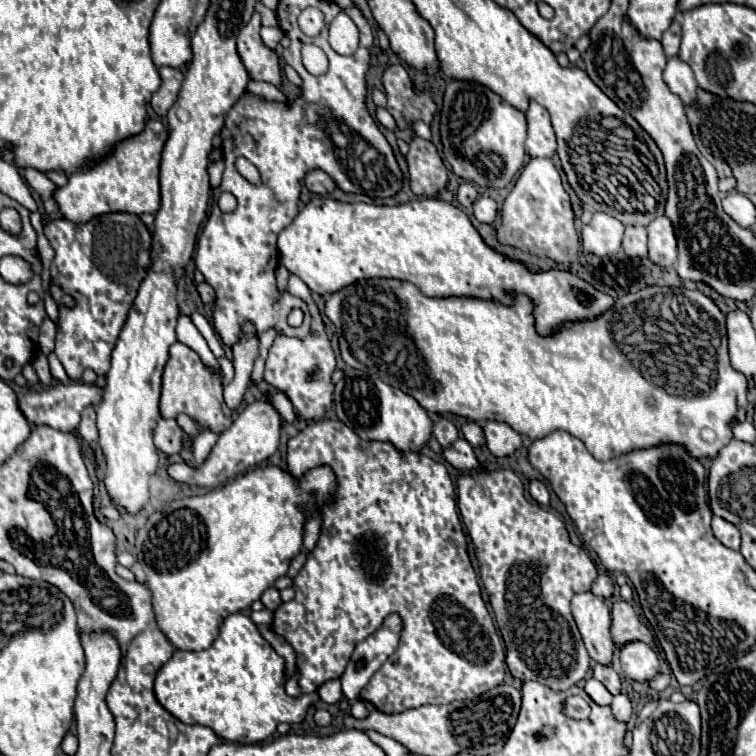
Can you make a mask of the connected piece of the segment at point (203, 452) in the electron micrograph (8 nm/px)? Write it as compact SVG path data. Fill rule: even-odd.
M200 429L200 435L194 437L192 449L194 449L194 457L196 457L198 465L208 457L208 453L210 453L212 445L216 443L216 439L218 439L218 433L212 433L208 429Z

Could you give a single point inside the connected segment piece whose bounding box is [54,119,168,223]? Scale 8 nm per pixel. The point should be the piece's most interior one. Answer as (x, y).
(127, 180)

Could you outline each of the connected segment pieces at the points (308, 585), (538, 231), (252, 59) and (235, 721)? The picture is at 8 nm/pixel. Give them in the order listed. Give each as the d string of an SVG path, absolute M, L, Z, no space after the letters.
M322 419L322 421L312 421L308 423L296 437L290 439L290 467L288 471L292 475L300 475L316 465L332 465L336 477L338 477L338 497L332 505L328 505L328 509L322 509L322 535L318 545L314 547L314 551L308 555L304 567L300 569L300 573L294 577L294 591L296 597L288 603L282 603L276 611L274 611L274 621L272 621L272 629L274 633L278 633L280 637L284 637L296 651L296 667L298 667L298 685L302 689L302 693L314 693L322 683L330 681L330 679L338 679L342 675L344 665L348 663L352 649L356 643L360 643L362 639L366 639L370 633L374 633L386 615L390 613L400 613L404 619L404 629L402 629L402 637L400 637L400 645L398 649L390 655L390 659L372 675L372 679L368 681L368 685L362 689L362 699L370 701L376 709L384 711L384 713L400 713L404 709L414 709L426 703L450 703L450 701L462 701L462 699L474 699L482 693L486 693L488 689L496 687L502 683L504 679L504 643L500 643L500 637L496 633L494 621L482 601L482 593L478 587L478 575L470 563L468 557L468 539L464 535L464 527L458 515L458 507L456 507L456 489L454 483L446 471L446 467L426 455L420 453L404 453L394 449L390 443L380 443L380 441L362 441L350 427L346 427L342 421L338 419Z
M532 159L520 173L514 189L502 203L500 221L494 225L500 245L548 257L556 263L574 263L580 257L580 237L574 225L570 197L562 187L560 173L550 159Z
M254 13L250 21L240 29L236 39L238 55L250 79L274 83L276 87L282 85L282 71L274 51L264 47L260 39L260 15Z
M232 613L224 619L222 627L220 627L220 635L216 637L216 641L204 649L204 651L180 651L176 649L172 653L172 657L160 667L156 679L154 679L154 693L156 693L156 699L160 701L160 705L170 711L176 719L180 719L182 723L188 723L188 725L204 725L204 727L210 727L218 737L222 739L228 739L228 741L234 741L234 743L258 743L258 741L264 741L266 737L270 737L274 731L276 731L276 725L278 723L300 723L304 717L306 717L306 711L310 707L310 699L308 697L288 697L286 691L284 691L284 659L272 649L272 645L260 635L260 629L254 625L254 621L250 617L246 617L244 613Z

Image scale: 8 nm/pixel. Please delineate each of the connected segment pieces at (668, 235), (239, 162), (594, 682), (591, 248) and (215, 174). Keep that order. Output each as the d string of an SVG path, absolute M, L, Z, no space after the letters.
M664 215L648 225L648 259L660 267L676 263L676 237L672 223Z
M238 157L235 161L235 166L238 172L249 182L260 184L261 177L256 167L244 157Z
M594 677L586 679L584 691L586 691L586 693L592 697L592 701L598 703L598 705L610 705L610 703L612 703L612 693L610 693L598 679L594 679Z
M594 213L592 221L582 227L582 247L598 257L614 255L620 251L624 225L606 213Z
M222 159L211 163L208 169L209 177L210 177L210 185L212 188L217 188L222 179L222 173L224 170L224 162Z

